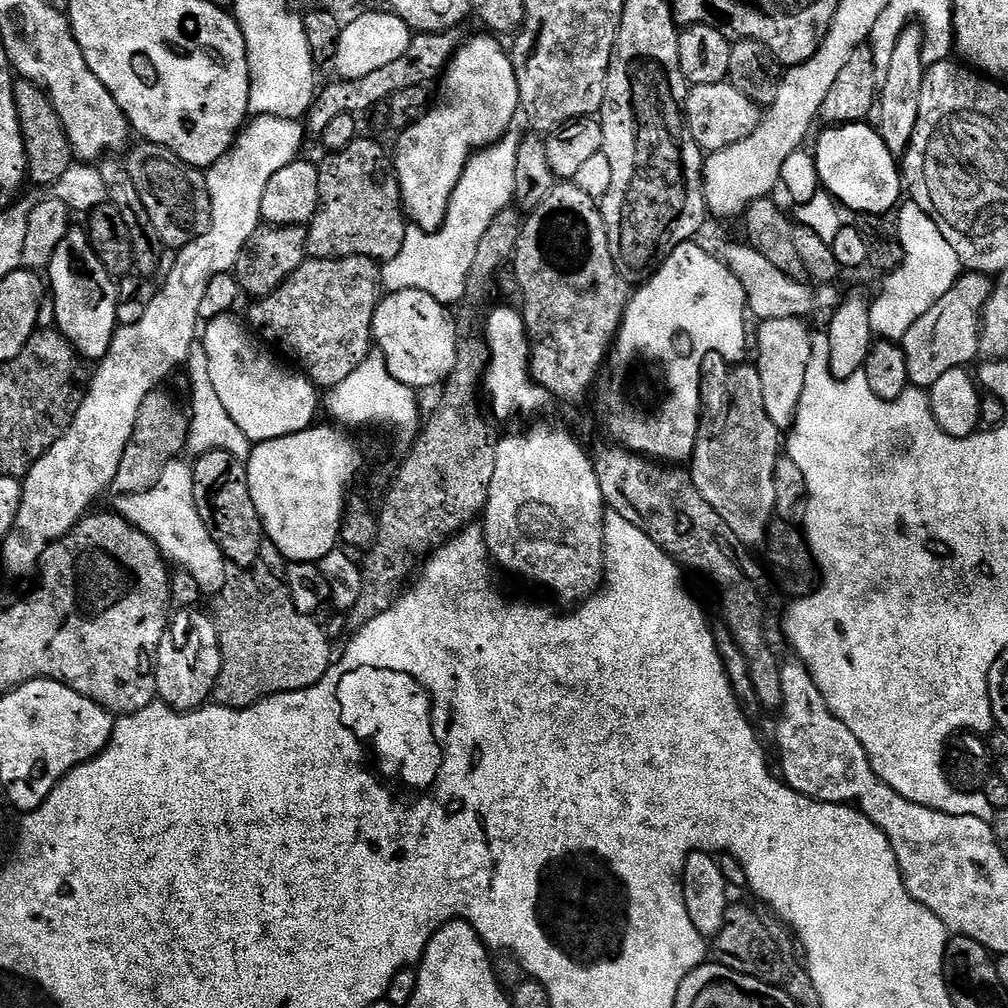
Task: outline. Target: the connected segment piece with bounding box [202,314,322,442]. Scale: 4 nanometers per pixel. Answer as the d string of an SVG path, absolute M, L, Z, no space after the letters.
M232 314L219 316L207 321L202 328L202 350L208 359L214 390L222 406L226 406L226 414L234 418L238 430L253 442L282 438L313 427L317 423L316 411L322 408L322 396L316 385L303 371L291 372L286 365L279 364L277 353L265 347L234 317Z

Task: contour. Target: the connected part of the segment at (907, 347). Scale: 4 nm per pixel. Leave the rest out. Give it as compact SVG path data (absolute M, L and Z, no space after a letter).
M965 271L956 279L954 286L950 286L950 290L946 290L946 294L942 294L942 298L938 298L938 302L934 302L934 306L930 306L930 310L926 310L926 314L922 314L914 326L910 326L904 335L902 347L911 387L930 390L934 382L942 378L942 374L971 365L971 360L980 356L984 307L993 287L991 275Z

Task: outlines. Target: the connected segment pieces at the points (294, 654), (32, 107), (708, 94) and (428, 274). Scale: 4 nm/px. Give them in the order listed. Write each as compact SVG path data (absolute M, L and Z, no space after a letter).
M233 571L226 586L215 597L214 619L220 632L222 670L218 674L214 700L224 708L249 708L271 696L306 690L320 683L334 663L334 644L325 629L294 606L288 585L281 577L279 580L272 572L260 571Z
M20 78L12 85L14 90L14 106L18 110L20 132L24 136L24 149L28 155L27 179L36 184L53 186L65 176L74 157L70 138L66 138L66 130L62 126L62 118L58 118L58 110L50 102L50 98L34 82Z
M698 84L689 91L688 101L684 103L684 117L688 119L688 129L690 134L694 134L694 142L698 142L705 153L710 153L726 150L750 138L762 123L762 108L733 84Z
M509 134L492 147L477 152L469 160L450 200L448 217L437 232L424 232L409 226L406 242L398 258L387 261L382 268L382 284L389 293L402 291L403 288L417 288L429 292L438 302L447 306L456 306L463 301L482 234L486 234L490 222L494 222L497 214L513 203L516 195L514 165L519 145L520 136Z

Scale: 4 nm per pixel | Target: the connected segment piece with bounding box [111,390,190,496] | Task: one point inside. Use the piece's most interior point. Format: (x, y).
(162, 432)

